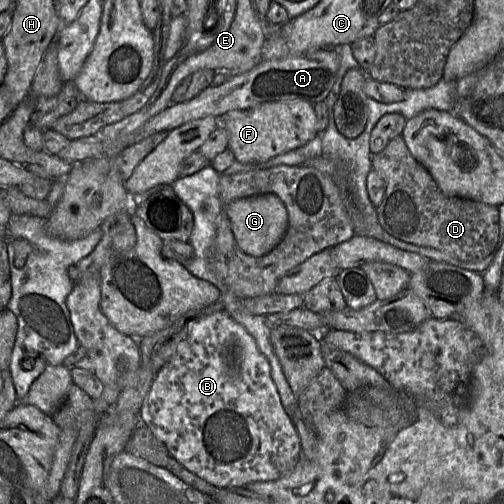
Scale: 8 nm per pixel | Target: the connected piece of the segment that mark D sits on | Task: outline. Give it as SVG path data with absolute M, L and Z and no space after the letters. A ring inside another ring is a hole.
M396 136L371 158L372 169L385 181L386 190L376 207L381 227L391 236L410 244L430 247L452 254L464 262L478 262L496 254L500 246L498 206L457 196L446 196L429 171L411 154L402 136Z

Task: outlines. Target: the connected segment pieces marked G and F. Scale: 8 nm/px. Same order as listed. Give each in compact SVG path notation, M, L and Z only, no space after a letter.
M275 194L237 199L225 207L225 212L239 248L253 257L264 256L272 251L280 243L288 227L287 209Z
M301 99L264 102L249 109L229 111L220 123L228 133L228 148L242 164L266 162L305 145L320 134L314 104Z

